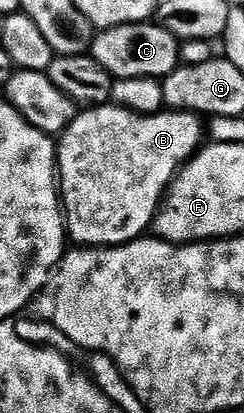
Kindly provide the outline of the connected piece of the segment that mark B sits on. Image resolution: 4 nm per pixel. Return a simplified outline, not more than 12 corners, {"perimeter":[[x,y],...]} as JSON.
{"perimeter":[[193,112],[80,134],[96,248],[149,229],[204,140]]}

